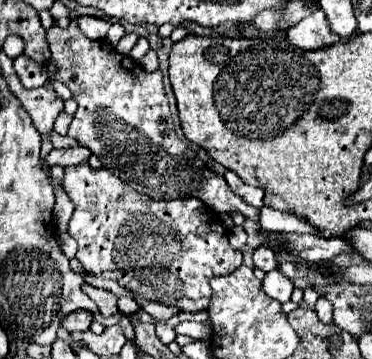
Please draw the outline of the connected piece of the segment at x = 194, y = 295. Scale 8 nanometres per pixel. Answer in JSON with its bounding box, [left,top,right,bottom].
[63,163,241,311]

